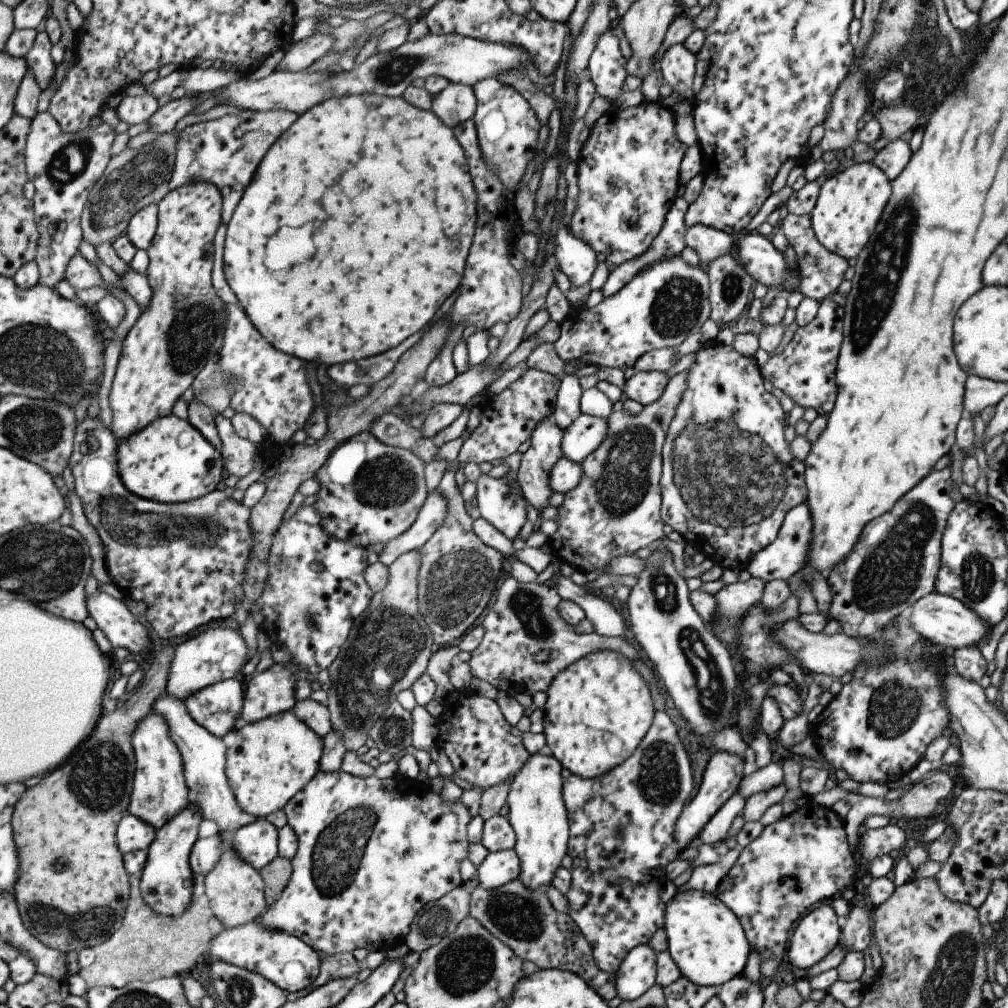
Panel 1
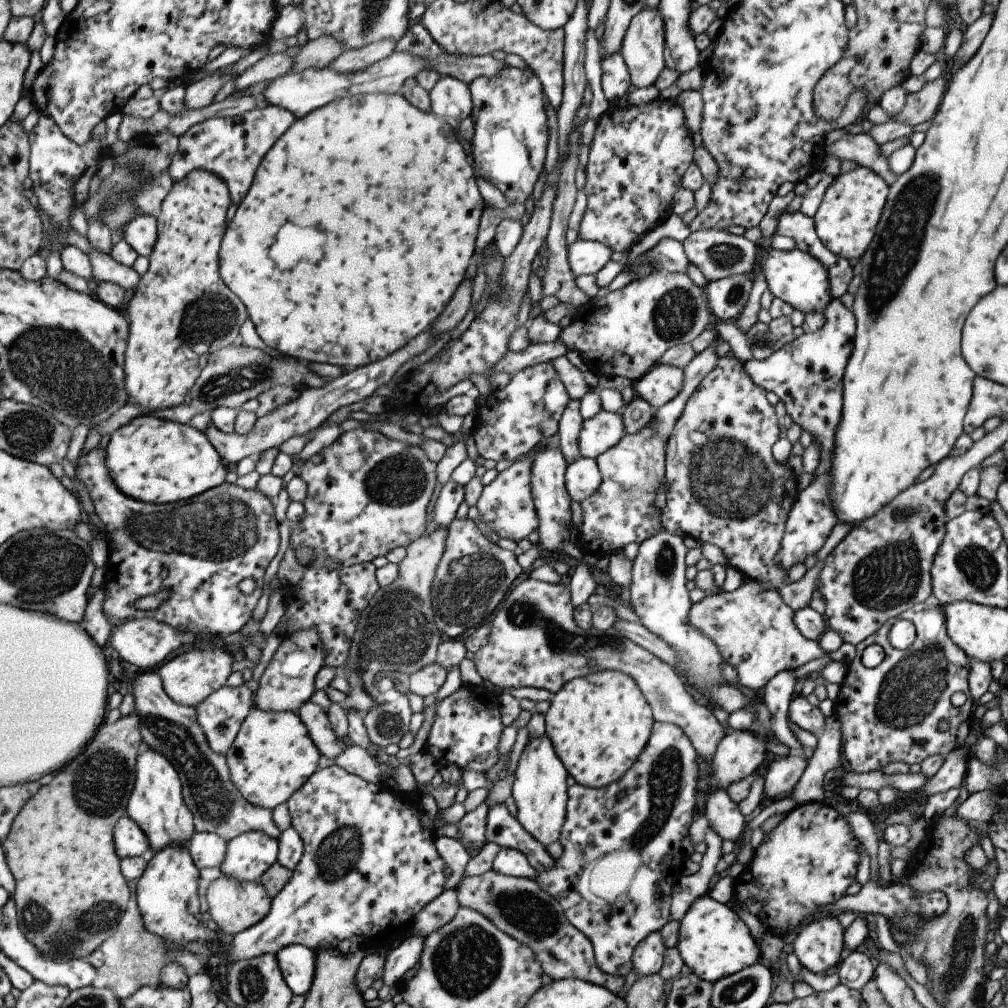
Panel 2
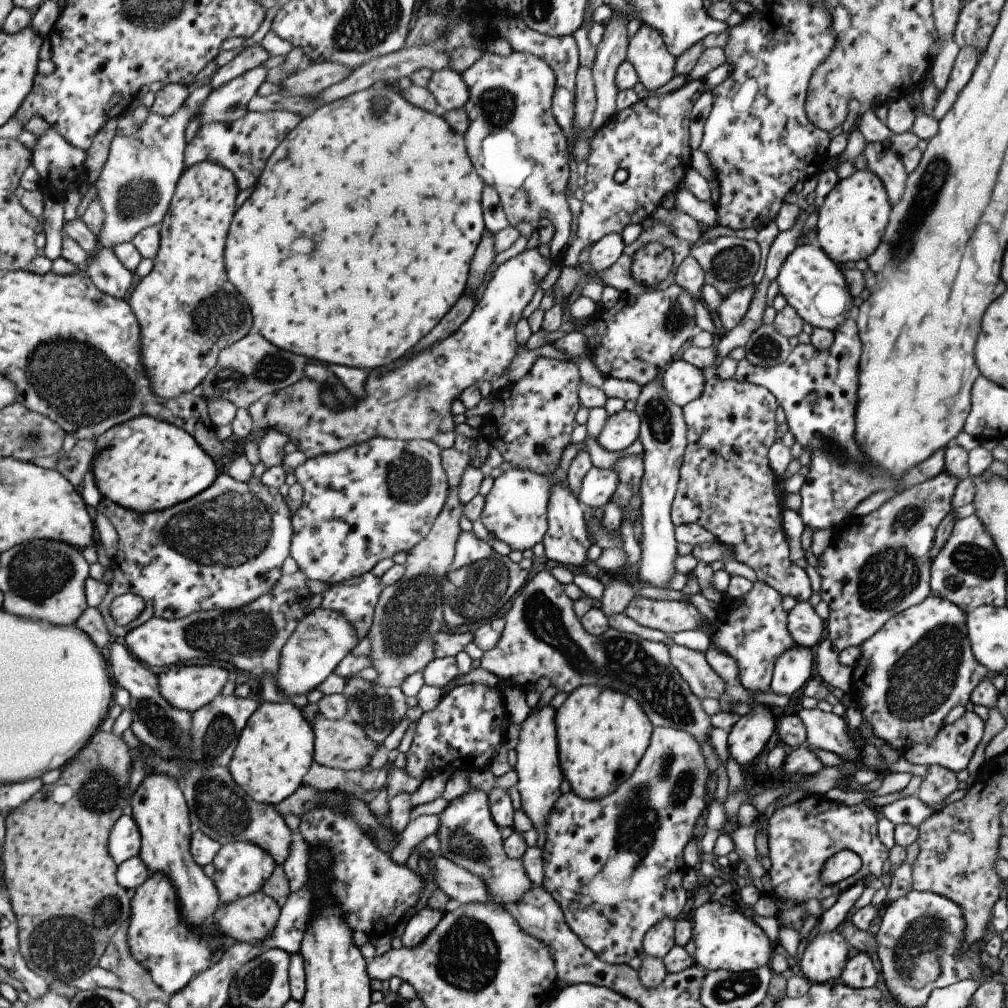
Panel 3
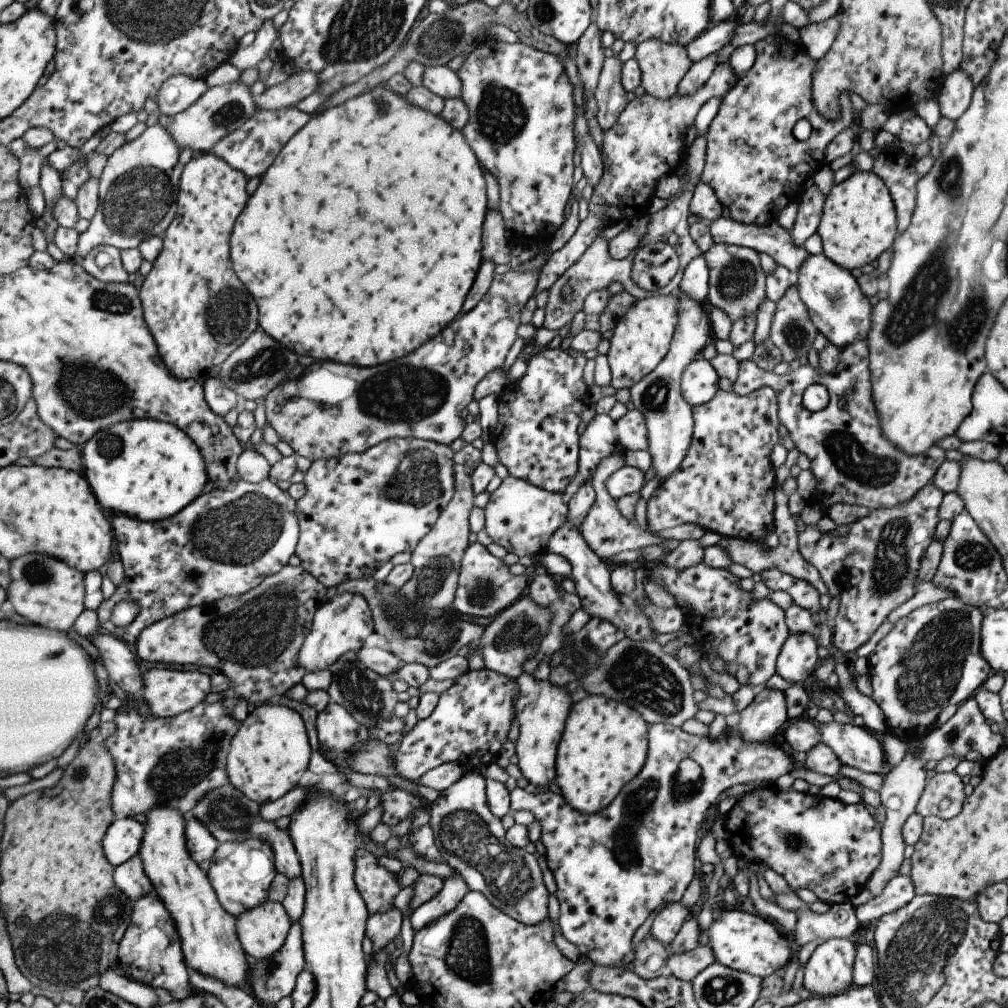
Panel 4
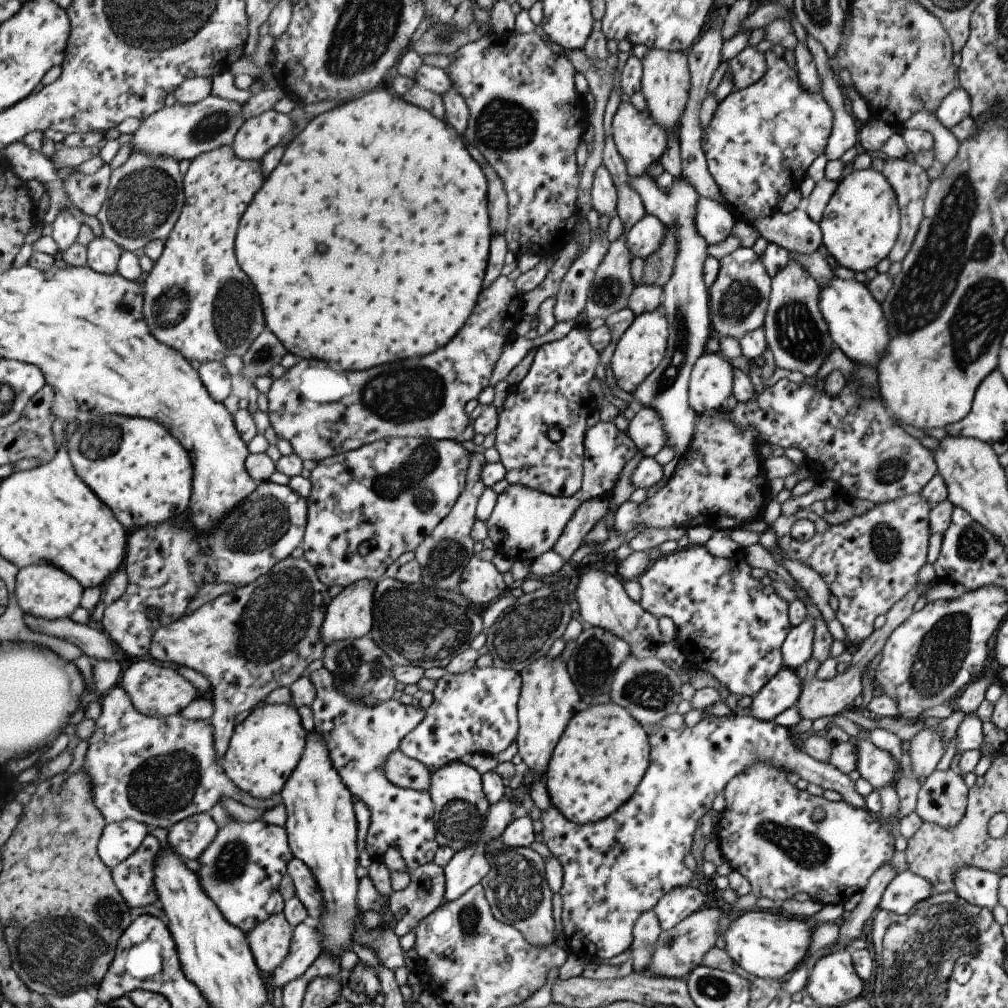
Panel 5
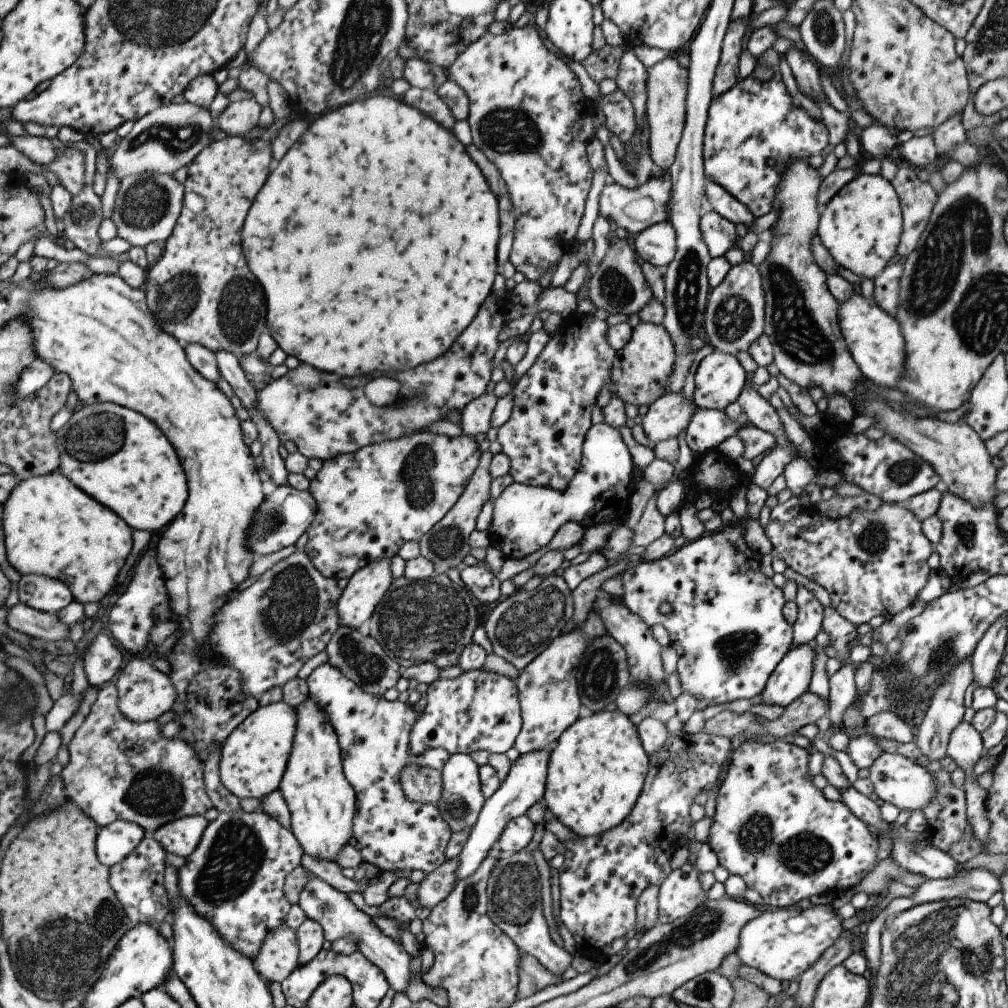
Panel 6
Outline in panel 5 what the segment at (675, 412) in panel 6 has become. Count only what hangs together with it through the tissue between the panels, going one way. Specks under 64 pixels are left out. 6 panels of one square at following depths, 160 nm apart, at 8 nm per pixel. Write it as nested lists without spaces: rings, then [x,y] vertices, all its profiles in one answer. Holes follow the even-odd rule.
[[[641,407],[627,422],[625,434],[643,457],[653,457],[665,445],[665,432],[653,408]]]

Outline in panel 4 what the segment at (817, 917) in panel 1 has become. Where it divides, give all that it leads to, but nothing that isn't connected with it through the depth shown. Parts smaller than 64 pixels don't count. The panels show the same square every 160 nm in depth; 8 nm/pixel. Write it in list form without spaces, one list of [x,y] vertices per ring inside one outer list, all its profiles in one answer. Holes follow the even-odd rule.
[[[829,938],[811,952],[803,966],[802,988],[814,996],[833,996],[852,987],[851,970],[856,944],[845,938]]]

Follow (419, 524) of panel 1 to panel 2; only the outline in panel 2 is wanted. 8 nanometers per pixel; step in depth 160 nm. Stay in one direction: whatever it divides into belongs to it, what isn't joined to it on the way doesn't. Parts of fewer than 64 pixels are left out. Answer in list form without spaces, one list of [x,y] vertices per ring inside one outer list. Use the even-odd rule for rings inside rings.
[[[449,479],[436,489],[429,510],[429,519],[433,519],[437,527],[447,527],[455,519],[455,511],[462,500],[464,486]]]

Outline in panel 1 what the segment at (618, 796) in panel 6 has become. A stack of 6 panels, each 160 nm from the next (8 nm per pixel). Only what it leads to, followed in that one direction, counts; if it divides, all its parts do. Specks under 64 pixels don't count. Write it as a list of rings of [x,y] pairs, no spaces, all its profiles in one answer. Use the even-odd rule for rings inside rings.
[[[616,652],[589,653],[564,668],[545,691],[543,731],[551,756],[571,775],[595,779],[631,756],[653,718],[652,694],[630,661]]]

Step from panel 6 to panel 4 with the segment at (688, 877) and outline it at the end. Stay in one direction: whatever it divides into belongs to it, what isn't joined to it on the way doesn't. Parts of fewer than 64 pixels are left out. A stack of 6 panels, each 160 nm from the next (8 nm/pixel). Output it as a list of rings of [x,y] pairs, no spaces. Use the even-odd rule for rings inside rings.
[[[680,902],[665,903],[665,906],[655,914],[651,922],[649,936],[655,942],[661,942],[665,948],[679,931],[681,924],[690,917],[690,910]]]

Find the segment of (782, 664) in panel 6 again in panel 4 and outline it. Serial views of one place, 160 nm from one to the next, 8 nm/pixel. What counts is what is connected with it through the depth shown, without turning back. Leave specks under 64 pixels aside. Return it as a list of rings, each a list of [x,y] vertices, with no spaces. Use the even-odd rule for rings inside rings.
[[[773,688],[756,690],[753,701],[738,713],[735,730],[741,740],[751,744],[765,742],[787,722],[783,693]]]

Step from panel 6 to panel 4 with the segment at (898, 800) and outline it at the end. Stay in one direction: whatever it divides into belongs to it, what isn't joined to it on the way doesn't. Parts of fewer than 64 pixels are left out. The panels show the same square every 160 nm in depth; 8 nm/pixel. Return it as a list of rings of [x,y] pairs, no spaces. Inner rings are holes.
[[[837,722],[816,723],[819,743],[827,746],[841,765],[868,774],[885,771],[883,752],[878,737],[863,727]]]

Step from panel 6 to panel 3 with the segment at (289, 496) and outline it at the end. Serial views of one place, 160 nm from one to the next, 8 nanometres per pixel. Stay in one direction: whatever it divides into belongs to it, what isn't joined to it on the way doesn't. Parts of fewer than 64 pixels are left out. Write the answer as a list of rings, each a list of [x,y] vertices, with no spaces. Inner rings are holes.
[[[221,473],[211,487],[164,511],[135,512],[102,497],[107,506],[105,516],[119,536],[117,552],[111,560],[113,580],[107,596],[98,606],[114,638],[122,640],[128,632],[155,617],[175,620],[197,611],[230,611],[265,594],[280,577],[281,562],[289,554],[293,534],[287,503],[277,489],[267,488],[257,477],[242,483]],[[127,593],[142,596],[146,600],[146,607],[137,620],[120,627],[113,618],[110,606],[118,596]]]

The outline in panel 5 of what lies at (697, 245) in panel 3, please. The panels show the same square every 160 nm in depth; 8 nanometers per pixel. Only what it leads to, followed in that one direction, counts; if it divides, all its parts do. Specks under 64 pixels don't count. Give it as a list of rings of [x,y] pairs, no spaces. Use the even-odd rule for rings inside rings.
[[[739,246],[719,259],[721,271],[708,289],[708,308],[711,329],[716,337],[741,338],[745,332],[762,328],[762,320],[769,302],[770,278],[753,248]]]

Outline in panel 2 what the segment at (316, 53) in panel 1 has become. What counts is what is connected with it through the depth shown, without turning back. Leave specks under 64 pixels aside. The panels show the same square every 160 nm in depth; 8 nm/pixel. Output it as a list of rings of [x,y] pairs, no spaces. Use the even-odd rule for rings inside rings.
[[[282,53],[263,55],[258,61],[248,66],[245,71],[235,76],[234,95],[244,91],[247,87],[257,84],[261,81],[272,81],[277,77],[289,72],[292,65],[292,58],[283,56]]]

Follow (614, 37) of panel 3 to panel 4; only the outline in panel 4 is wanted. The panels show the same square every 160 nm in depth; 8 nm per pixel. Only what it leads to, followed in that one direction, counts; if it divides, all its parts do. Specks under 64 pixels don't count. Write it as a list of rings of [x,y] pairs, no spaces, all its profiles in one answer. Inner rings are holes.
[[[617,55],[603,58],[598,82],[594,91],[597,106],[595,118],[602,132],[609,130],[627,105],[626,92],[621,86],[622,63]]]

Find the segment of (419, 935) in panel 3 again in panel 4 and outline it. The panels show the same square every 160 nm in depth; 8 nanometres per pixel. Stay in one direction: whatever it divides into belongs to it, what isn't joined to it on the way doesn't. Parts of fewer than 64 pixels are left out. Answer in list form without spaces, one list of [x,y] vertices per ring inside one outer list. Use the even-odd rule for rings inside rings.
[[[453,872],[453,876],[442,880],[442,888],[439,893],[410,913],[409,922],[413,935],[425,924],[451,912],[467,892],[468,888],[457,872]]]

